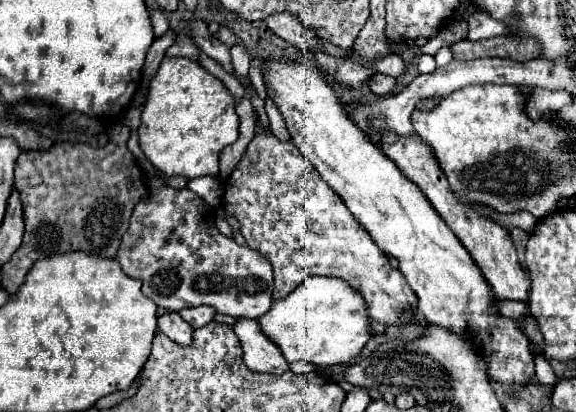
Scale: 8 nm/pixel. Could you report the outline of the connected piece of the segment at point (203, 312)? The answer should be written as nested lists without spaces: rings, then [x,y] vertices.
[[[204,305],[204,307],[196,307],[196,309],[184,309],[184,311],[180,311],[180,315],[182,315],[182,319],[188,321],[194,329],[198,329],[198,327],[208,325],[208,323],[214,319],[216,311],[210,309],[208,305]]]

